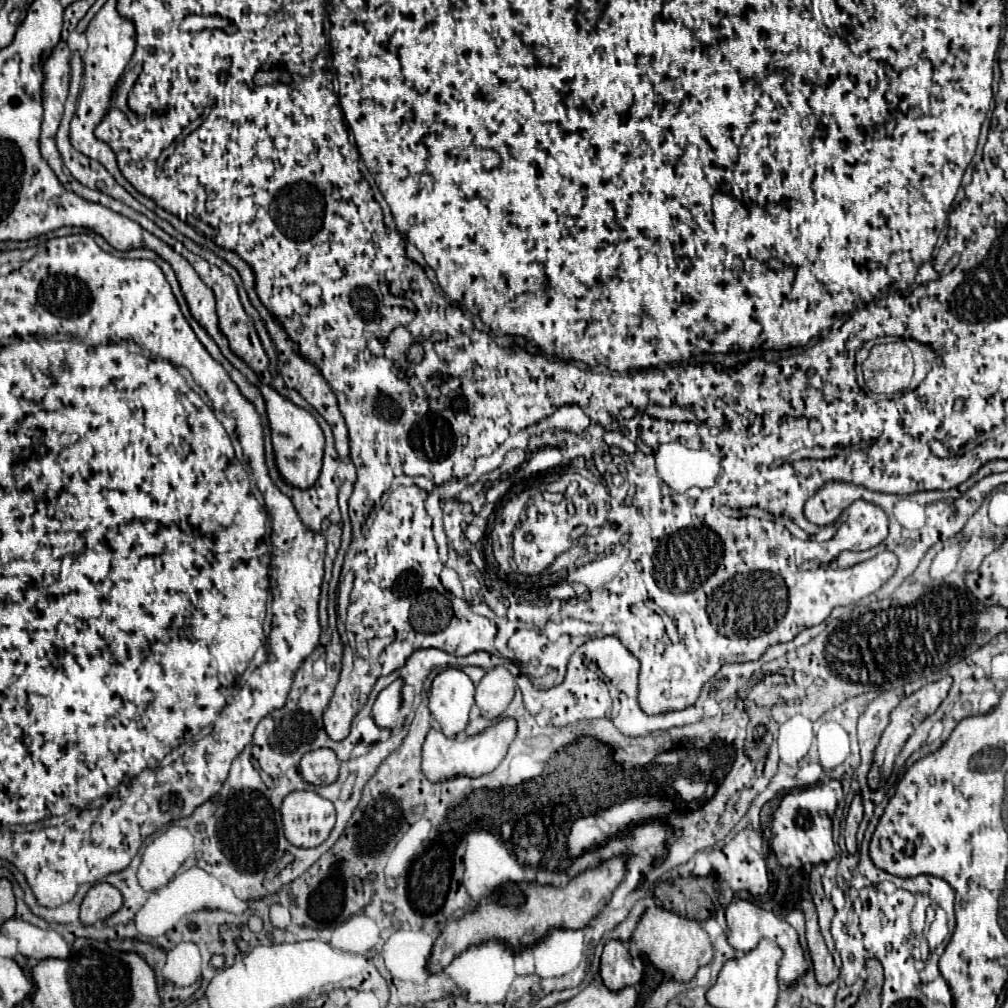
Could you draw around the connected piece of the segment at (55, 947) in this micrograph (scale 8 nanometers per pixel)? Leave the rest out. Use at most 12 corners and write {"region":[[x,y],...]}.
{"region":[[11,918],[1,932],[15,938],[27,958],[71,956],[71,944],[55,930]]}

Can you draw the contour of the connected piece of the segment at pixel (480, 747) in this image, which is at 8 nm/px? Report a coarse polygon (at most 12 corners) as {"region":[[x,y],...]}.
{"region":[[503,718],[463,740],[431,728],[423,774],[477,778],[505,758],[517,722]]}

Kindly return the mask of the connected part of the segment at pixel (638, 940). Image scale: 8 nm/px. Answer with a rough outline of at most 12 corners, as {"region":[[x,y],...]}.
{"region":[[659,906],[629,944],[677,982],[713,960],[701,924]]}

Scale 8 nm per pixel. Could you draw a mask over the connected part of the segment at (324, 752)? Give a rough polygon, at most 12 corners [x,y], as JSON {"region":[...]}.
{"region":[[333,750],[303,756],[299,772],[311,784],[331,784],[339,776]]}

